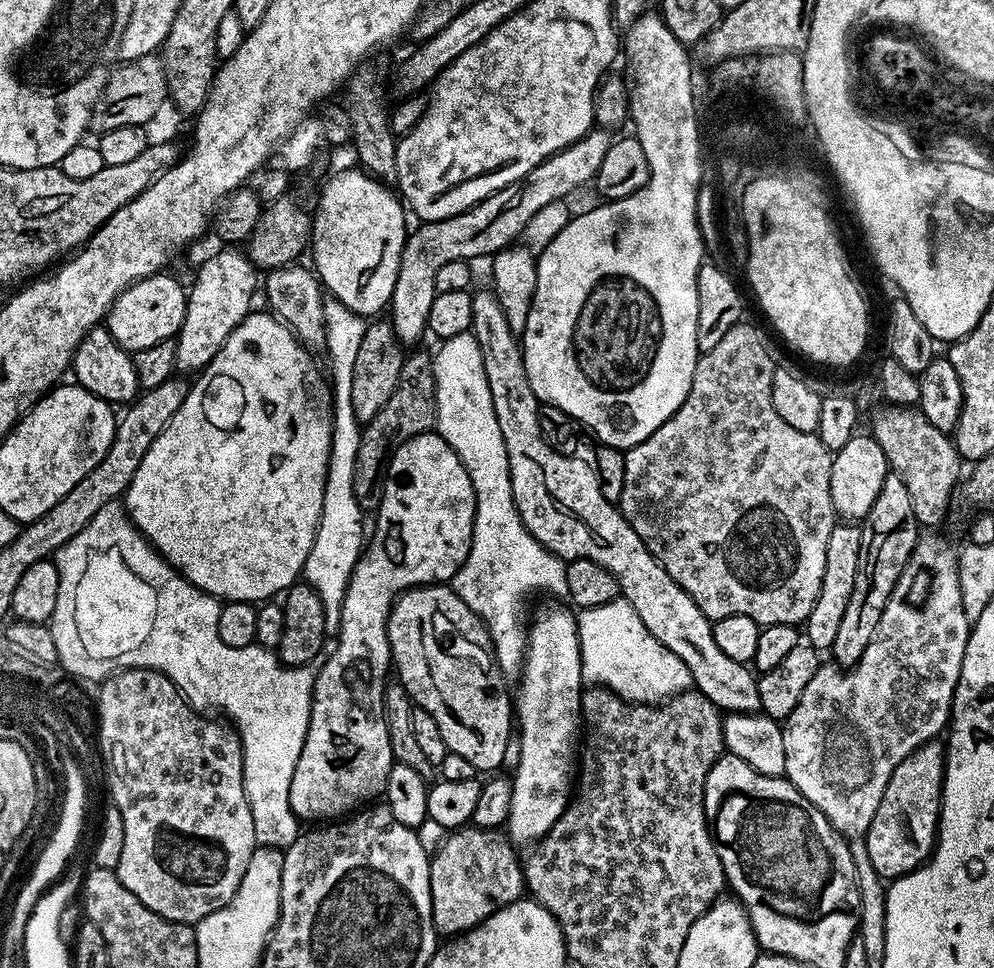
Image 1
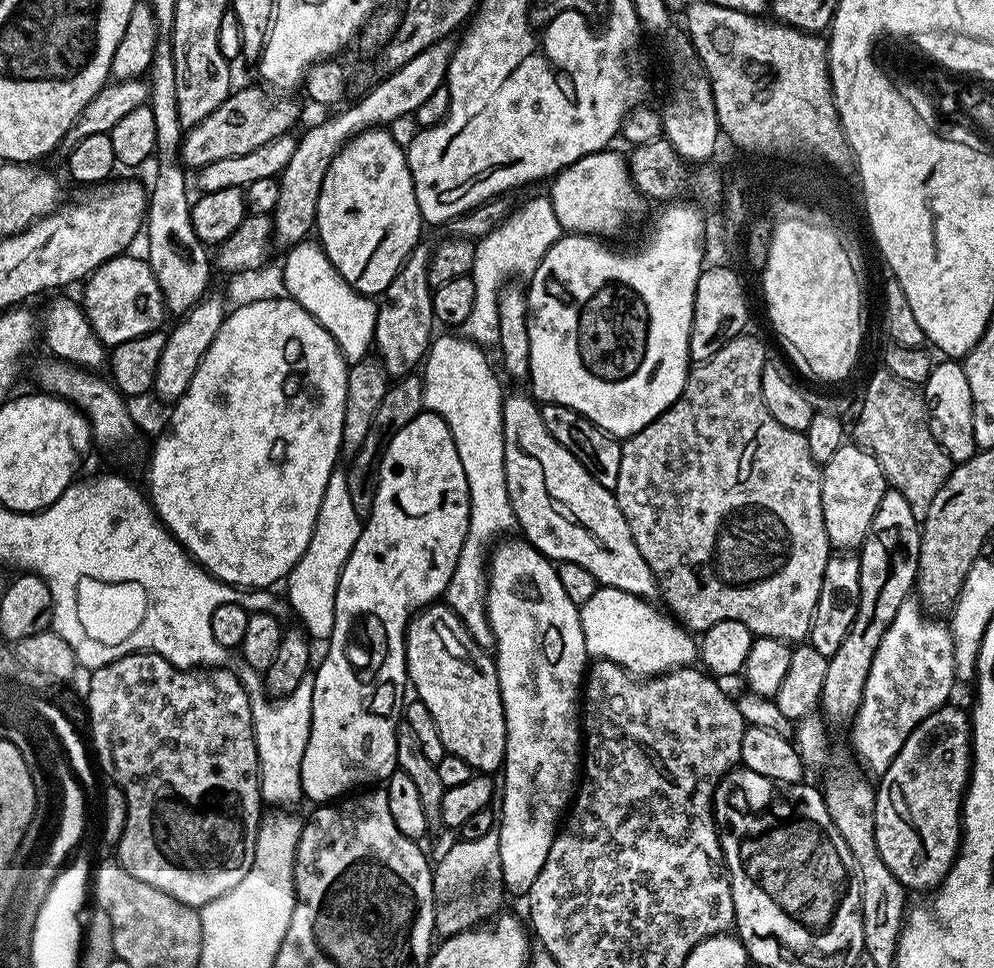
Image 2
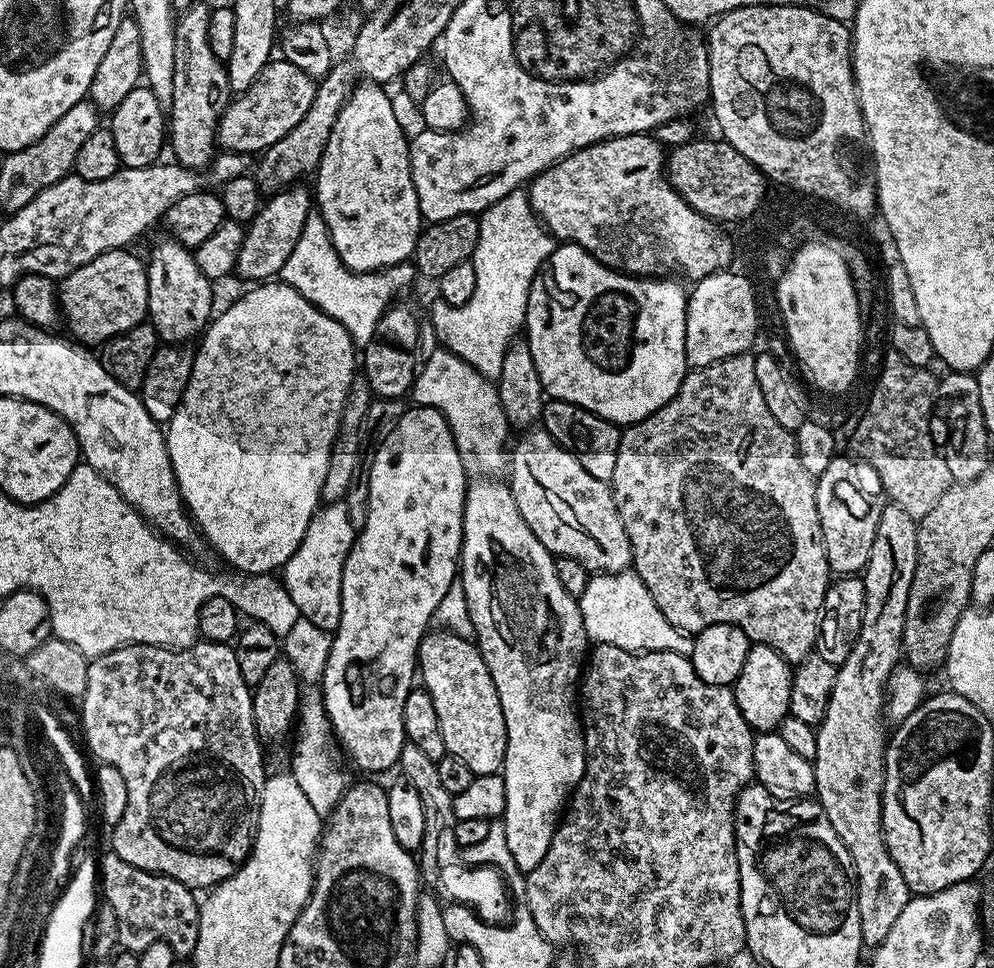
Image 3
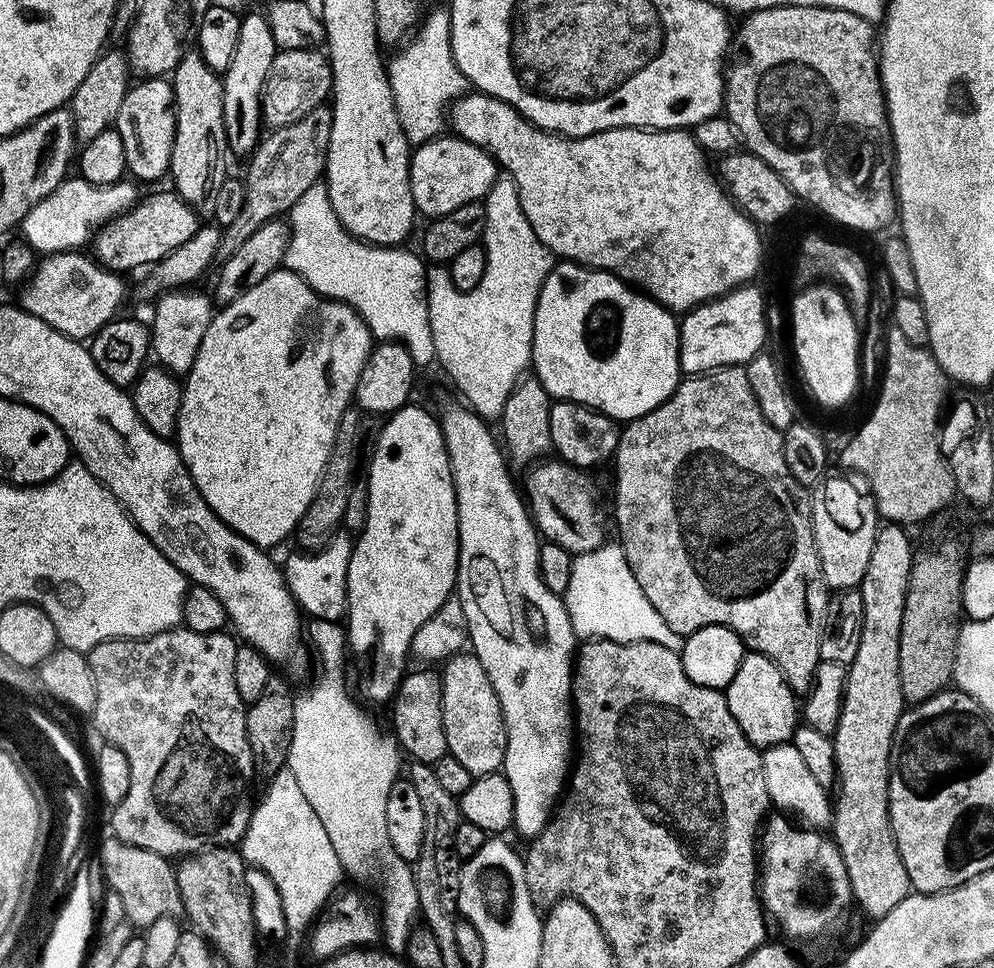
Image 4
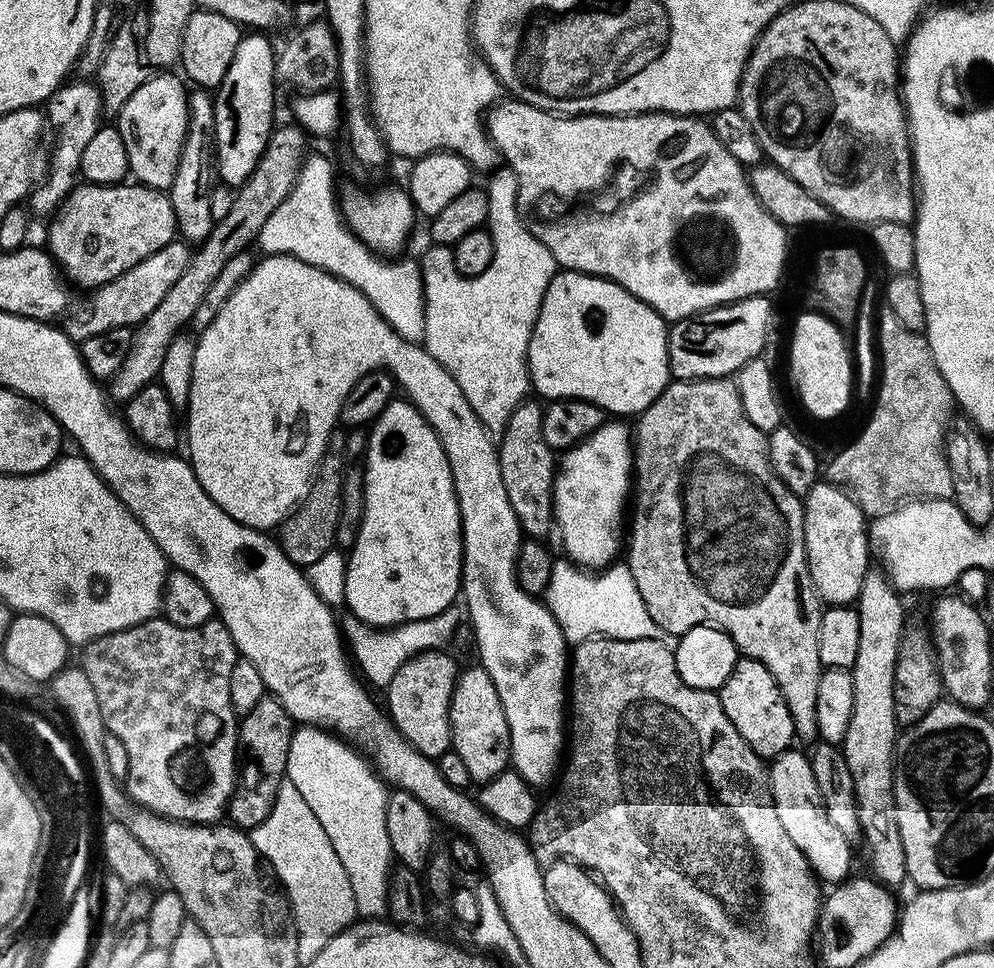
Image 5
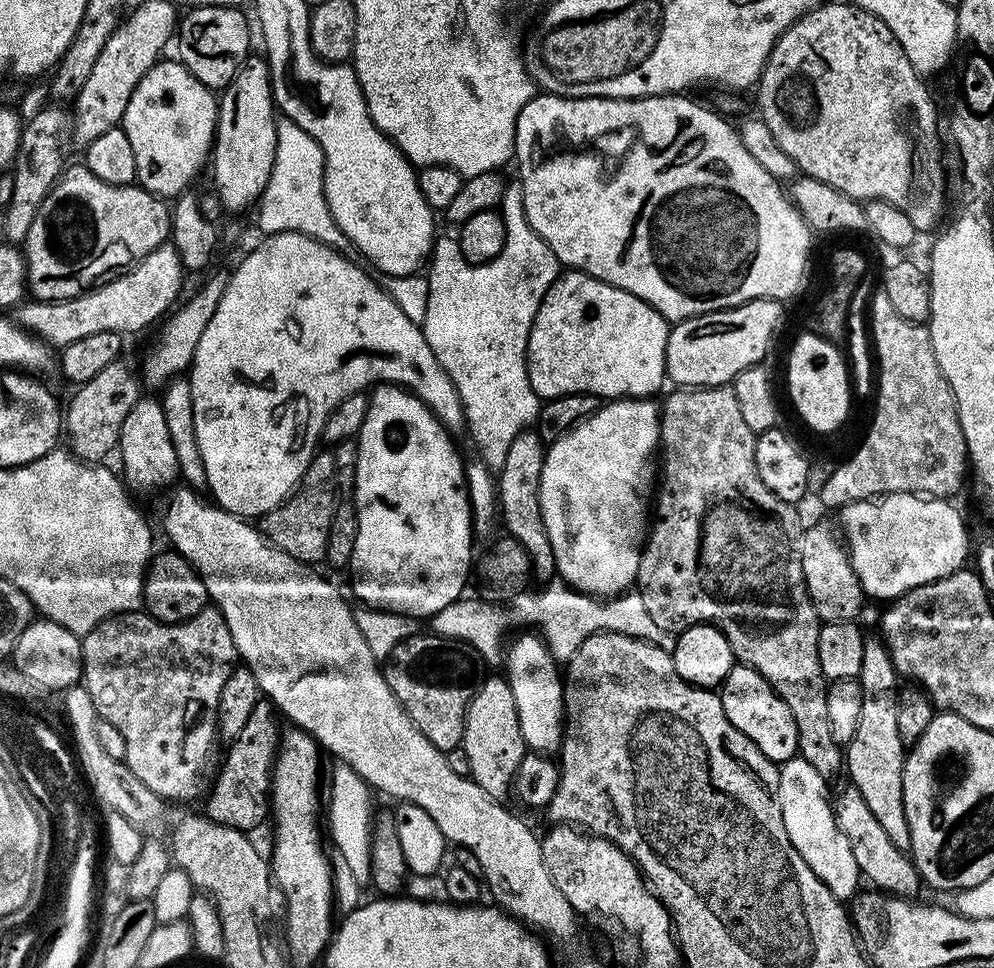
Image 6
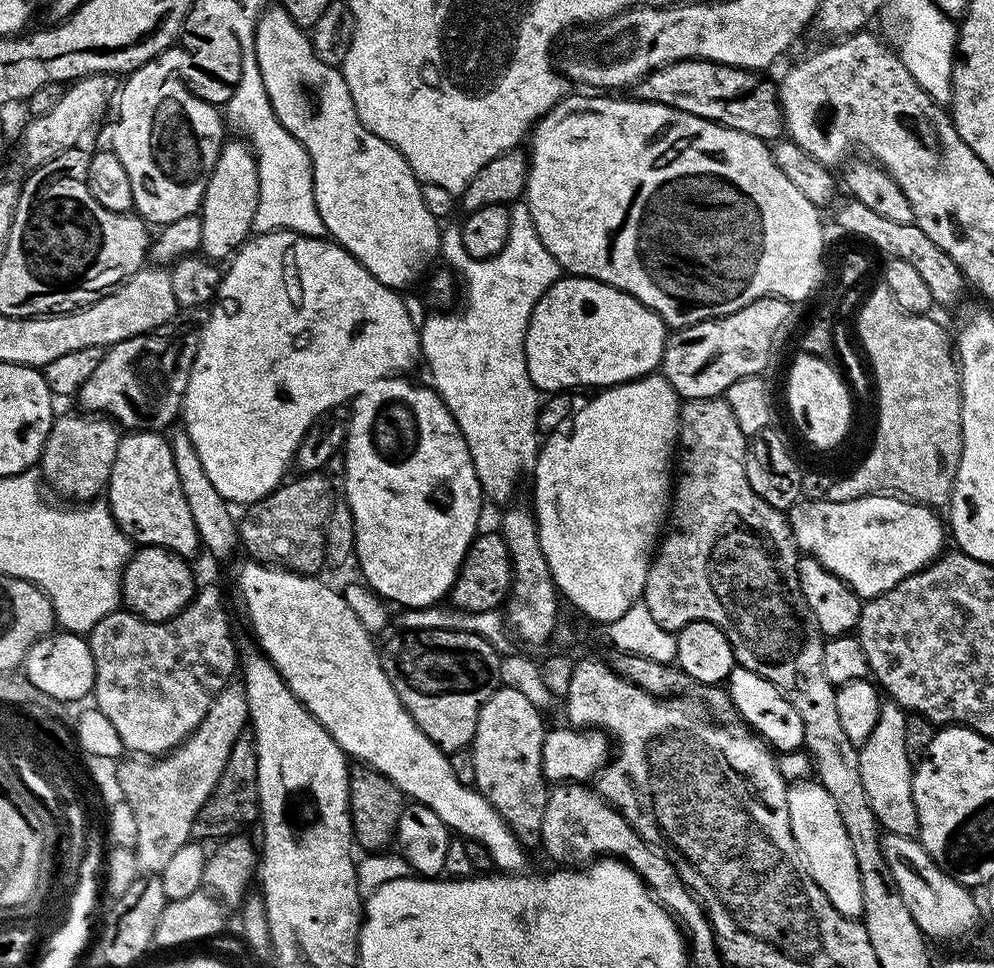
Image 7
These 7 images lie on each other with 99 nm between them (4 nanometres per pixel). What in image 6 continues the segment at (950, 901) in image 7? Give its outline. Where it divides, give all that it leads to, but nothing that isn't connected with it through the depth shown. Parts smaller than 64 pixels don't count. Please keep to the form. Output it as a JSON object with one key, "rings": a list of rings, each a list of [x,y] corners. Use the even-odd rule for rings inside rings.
{"rings":[[[850,782],[845,783],[845,788],[837,794],[836,800],[834,796],[834,811],[838,826],[850,842],[850,850],[854,850],[854,862],[858,862],[861,873],[867,879],[869,876],[877,884],[873,884],[877,889],[893,897],[915,897],[915,892],[922,888],[922,881],[916,865],[912,863],[911,855],[890,842],[886,830],[882,830],[878,818],[870,814],[870,806],[866,806],[862,794],[858,794],[858,790]]]}

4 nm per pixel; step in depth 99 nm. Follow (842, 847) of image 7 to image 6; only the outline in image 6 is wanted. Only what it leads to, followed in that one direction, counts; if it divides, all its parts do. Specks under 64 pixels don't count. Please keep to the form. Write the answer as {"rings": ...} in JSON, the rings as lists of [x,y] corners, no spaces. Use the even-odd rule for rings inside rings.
{"rings":[[[798,754],[779,765],[778,771],[780,781],[776,783],[776,799],[780,801],[782,822],[786,826],[786,834],[790,834],[790,842],[794,846],[794,850],[798,850],[798,854],[802,854],[806,866],[810,866],[810,870],[814,870],[814,874],[818,874],[818,878],[828,887],[830,894],[834,894],[841,902],[851,901],[857,895],[856,887],[859,886],[860,880],[862,881],[862,873],[858,862],[854,862],[854,850],[850,850],[850,842],[846,838],[846,834],[838,826],[833,805],[830,803],[829,797],[828,800],[824,797],[828,792],[827,786],[824,785],[827,784],[826,777],[818,770],[814,770],[814,766],[810,766],[810,762],[806,762]]]}

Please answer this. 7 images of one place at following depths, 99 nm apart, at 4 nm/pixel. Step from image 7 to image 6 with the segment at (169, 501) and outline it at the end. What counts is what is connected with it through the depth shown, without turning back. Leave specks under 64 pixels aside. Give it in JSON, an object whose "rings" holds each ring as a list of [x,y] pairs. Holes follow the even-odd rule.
{"rings":[[[142,398],[130,414],[126,414],[126,422],[120,427],[119,456],[124,463],[122,479],[133,493],[152,492],[155,488],[177,483],[180,467],[178,458],[174,458],[174,445],[170,443],[170,430],[166,427],[166,414],[162,414],[159,399]]]}

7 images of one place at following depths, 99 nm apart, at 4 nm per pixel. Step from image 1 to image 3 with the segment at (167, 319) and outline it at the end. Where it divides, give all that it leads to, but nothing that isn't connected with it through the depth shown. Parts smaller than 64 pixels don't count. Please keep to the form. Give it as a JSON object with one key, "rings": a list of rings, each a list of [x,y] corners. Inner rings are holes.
{"rings":[[[111,248],[74,269],[58,284],[58,303],[68,328],[81,345],[102,346],[110,338],[145,323],[148,314],[148,269],[128,248]]]}

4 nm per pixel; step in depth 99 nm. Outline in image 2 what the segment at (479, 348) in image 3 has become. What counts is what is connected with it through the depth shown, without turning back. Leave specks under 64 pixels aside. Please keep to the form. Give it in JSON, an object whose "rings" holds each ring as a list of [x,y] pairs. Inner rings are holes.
{"rings":[[[544,195],[526,201],[521,208],[519,205],[512,215],[505,218],[498,227],[475,241],[474,266],[470,273],[474,282],[474,307],[470,309],[470,318],[466,325],[467,339],[481,346],[498,345],[498,298],[500,291],[504,289],[505,284],[519,281],[521,279],[519,276],[532,277],[534,270],[538,270],[542,258],[550,250],[550,246],[554,246],[554,242],[558,242],[561,235],[562,229],[558,222],[558,214],[554,214],[551,199]]]}

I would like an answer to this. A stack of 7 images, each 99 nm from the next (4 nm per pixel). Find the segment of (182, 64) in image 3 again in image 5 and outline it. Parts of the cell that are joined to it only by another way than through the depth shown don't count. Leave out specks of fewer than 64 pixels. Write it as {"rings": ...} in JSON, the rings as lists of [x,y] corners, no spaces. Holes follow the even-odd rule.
{"rings":[[[192,90],[188,93],[188,129],[178,158],[178,170],[174,182],[167,189],[168,200],[174,206],[176,231],[189,245],[199,246],[210,234],[217,220],[210,218],[210,194],[216,189],[216,127],[214,126],[213,93],[208,90]]]}

